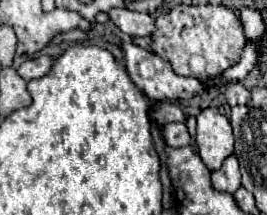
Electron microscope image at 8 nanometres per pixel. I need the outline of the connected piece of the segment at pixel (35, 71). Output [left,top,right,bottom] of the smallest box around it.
[18,55,54,81]

